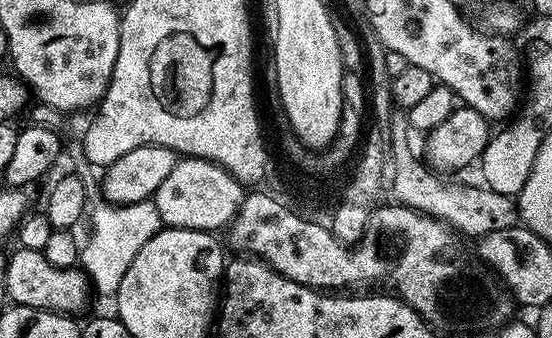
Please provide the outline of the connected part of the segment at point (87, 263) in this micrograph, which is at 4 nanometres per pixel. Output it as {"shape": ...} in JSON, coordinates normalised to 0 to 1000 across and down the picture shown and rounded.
{"shape":[[[279,592],[234,601],[232,607],[196,607],[179,601],[161,630],[165,680],[158,689],[158,716],[150,713],[143,740],[141,781],[152,808],[163,852],[179,867],[205,873],[219,849],[219,825],[226,825],[226,802],[234,802],[234,778],[277,695],[297,675],[292,636],[284,636]]]}

